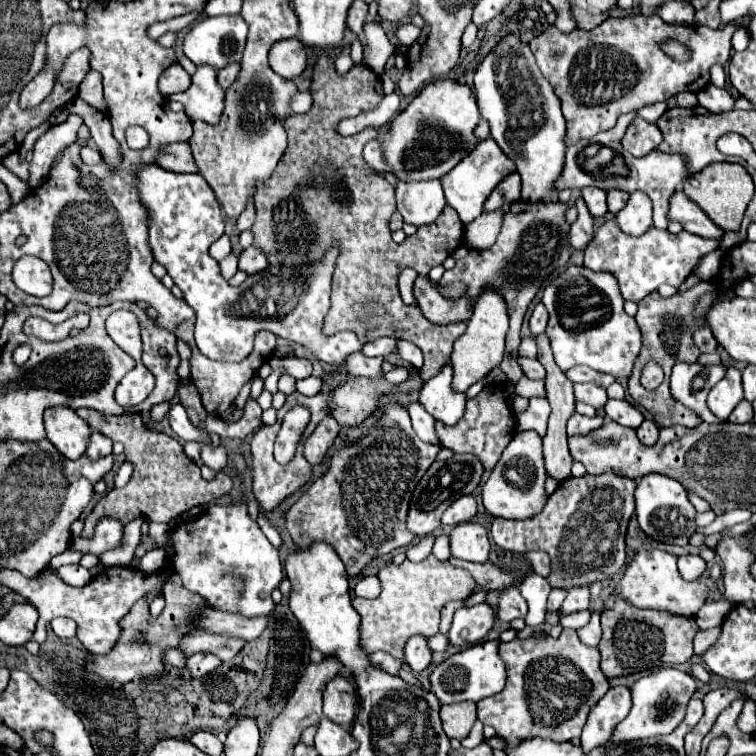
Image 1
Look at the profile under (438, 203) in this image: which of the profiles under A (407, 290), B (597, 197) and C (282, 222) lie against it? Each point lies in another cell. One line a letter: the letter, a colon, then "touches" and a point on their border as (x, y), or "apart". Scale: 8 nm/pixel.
A: apart
B: apart
C: touches (435, 220)

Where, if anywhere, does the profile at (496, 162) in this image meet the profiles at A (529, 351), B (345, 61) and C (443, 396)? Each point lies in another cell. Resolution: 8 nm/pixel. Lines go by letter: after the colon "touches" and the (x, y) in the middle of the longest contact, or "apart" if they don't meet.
A: apart
B: apart
C: apart

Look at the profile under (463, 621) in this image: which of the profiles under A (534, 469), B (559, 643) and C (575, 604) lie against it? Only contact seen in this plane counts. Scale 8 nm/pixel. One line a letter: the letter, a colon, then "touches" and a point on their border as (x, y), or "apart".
A: apart
B: apart
C: apart

